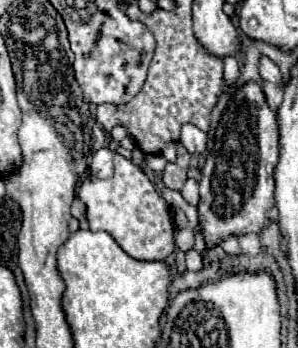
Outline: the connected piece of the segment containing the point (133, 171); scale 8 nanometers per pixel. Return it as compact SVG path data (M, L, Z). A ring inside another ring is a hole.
M115 155L115 175L111 179L95 179L89 177L81 183L81 189L77 197L85 203L87 207L87 221L91 231L107 231L119 245L121 249L131 255L133 259L139 261L165 261L173 249L175 249L175 239L173 239L173 219L171 219L171 209L165 203L165 199L155 191L153 183L149 177L129 159Z

